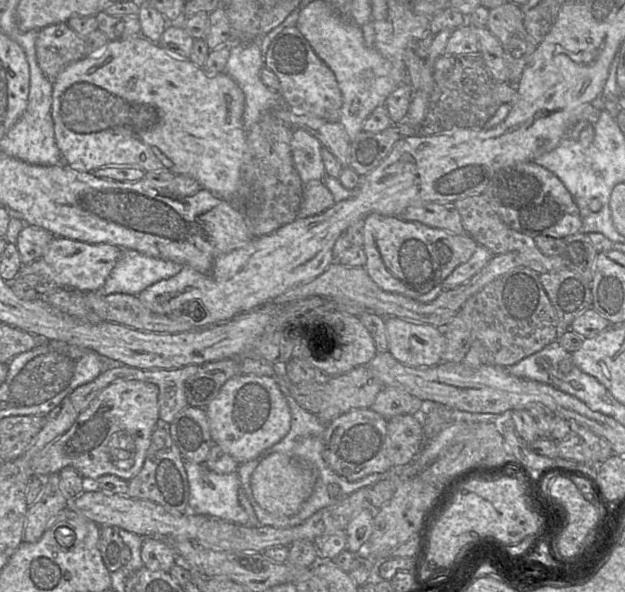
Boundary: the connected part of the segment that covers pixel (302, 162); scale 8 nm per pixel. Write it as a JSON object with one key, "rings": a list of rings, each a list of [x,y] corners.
{"rings":[[[292,129],[291,153],[293,164],[305,185],[311,181],[322,180],[325,177],[325,167],[322,160],[322,144],[320,141],[302,129]]]}

